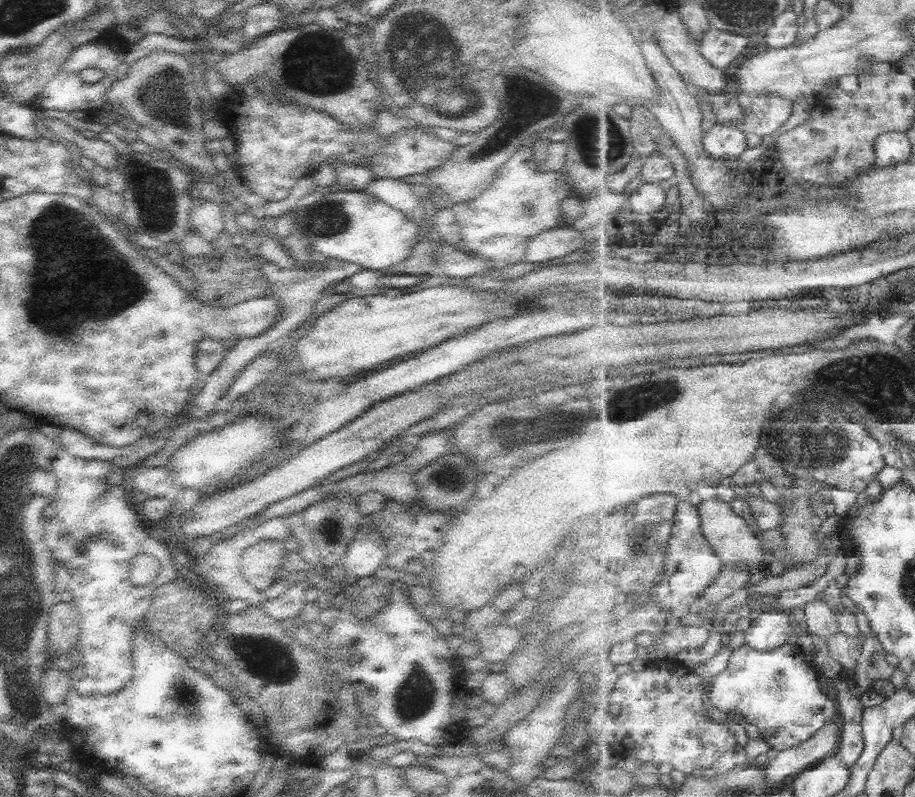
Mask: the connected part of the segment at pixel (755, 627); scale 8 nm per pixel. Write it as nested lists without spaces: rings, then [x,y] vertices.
[[[766,609],[751,622],[744,633],[747,646],[770,651],[787,643],[796,631],[793,619],[787,611]]]

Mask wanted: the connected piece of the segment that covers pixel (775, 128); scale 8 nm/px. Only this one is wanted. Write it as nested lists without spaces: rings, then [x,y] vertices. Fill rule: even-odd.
[[[738,93],[737,104],[740,104],[746,116],[733,123],[742,131],[755,133],[762,139],[764,136],[773,138],[783,131],[781,128],[794,109],[794,102],[781,97],[756,97],[749,93]]]

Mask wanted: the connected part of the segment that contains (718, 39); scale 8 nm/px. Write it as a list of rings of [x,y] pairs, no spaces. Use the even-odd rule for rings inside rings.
[[[710,27],[700,38],[701,54],[716,68],[722,71],[731,71],[733,60],[737,60],[749,40],[743,36]]]

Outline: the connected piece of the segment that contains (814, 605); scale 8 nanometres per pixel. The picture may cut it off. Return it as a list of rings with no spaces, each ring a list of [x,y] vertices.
[[[818,597],[807,603],[804,612],[806,629],[809,633],[815,634],[815,636],[819,636],[826,641],[840,631],[835,610]]]

